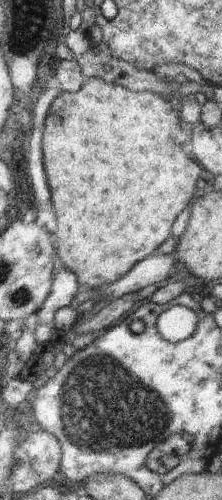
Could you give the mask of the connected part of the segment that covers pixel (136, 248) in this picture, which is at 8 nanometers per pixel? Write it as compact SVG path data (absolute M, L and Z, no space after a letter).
M88 77L77 92L62 91L53 100L45 118L41 144L51 200L57 210L53 243L58 258L75 273L82 289L111 284L140 260L153 255L172 235L175 218L189 208L197 180L206 172L185 154L187 143L177 138L179 117L162 95L135 92L97 77Z

